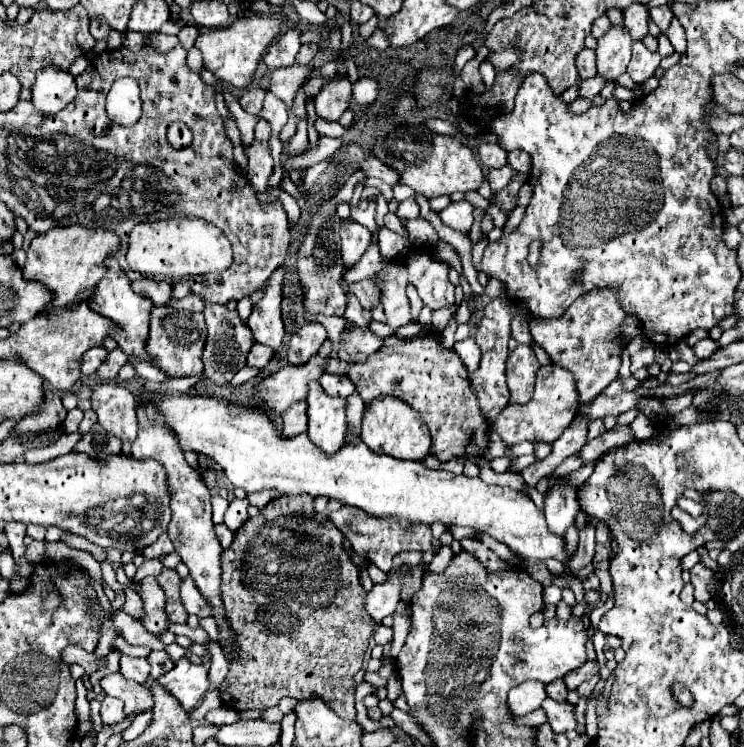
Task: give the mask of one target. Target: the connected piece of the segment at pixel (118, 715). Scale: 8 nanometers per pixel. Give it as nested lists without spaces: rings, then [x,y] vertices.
[[[106,696],[102,700],[102,708],[100,708],[100,714],[102,714],[102,722],[104,724],[118,724],[124,720],[124,712],[122,712],[122,702],[118,698],[110,698]]]

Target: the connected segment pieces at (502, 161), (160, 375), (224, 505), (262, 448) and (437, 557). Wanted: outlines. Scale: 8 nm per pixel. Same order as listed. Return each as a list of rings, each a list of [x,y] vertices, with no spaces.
[[[480,144],[478,148],[476,148],[476,152],[478,152],[478,158],[480,158],[480,162],[484,164],[484,166],[488,166],[488,168],[502,168],[502,166],[506,166],[506,156],[508,156],[508,152],[504,150],[504,148],[500,148],[498,144]]]
[[[130,356],[130,362],[132,362],[132,366],[136,368],[138,376],[144,378],[144,380],[150,380],[150,382],[158,382],[158,384],[162,384],[162,382],[168,378],[162,370],[158,370],[158,368],[156,368],[154,364],[150,364],[150,362],[136,360],[136,358],[132,358],[132,356]]]
[[[215,495],[211,499],[212,503],[212,520],[213,523],[220,524],[223,523],[224,514],[229,506],[229,501],[222,498],[219,495]]]
[[[146,390],[138,404],[146,410],[150,420],[162,414],[184,452],[192,450],[216,462],[222,472],[226,472],[230,484],[244,492],[278,490],[288,496],[326,496],[374,516],[402,516],[408,522],[470,526],[488,532],[522,558],[554,558],[566,566],[570,562],[564,550],[564,536],[552,534],[546,526],[544,512],[518,490],[490,486],[480,478],[468,478],[464,474],[456,476],[444,470],[428,470],[420,462],[374,454],[364,442],[356,446],[346,444],[336,454],[324,454],[312,446],[308,434],[284,438],[264,410],[240,408],[214,394],[180,396]]]
[[[441,546],[437,554],[434,555],[432,561],[429,564],[425,564],[424,574],[429,574],[430,572],[444,572],[453,556],[454,553],[450,546]]]

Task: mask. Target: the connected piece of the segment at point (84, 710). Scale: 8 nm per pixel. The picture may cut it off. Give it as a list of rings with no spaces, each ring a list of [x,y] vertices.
[[[82,678],[75,680],[76,685],[76,701],[75,701],[75,711],[77,715],[78,721],[87,721],[91,722],[91,713],[90,713],[90,705],[87,699],[87,689],[84,686],[84,681]]]

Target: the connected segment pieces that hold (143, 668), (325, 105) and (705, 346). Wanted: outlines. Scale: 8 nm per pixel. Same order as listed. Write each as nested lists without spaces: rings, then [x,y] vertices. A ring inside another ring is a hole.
[[[122,656],[120,658],[120,672],[124,678],[134,680],[134,682],[144,682],[150,676],[150,664],[146,658],[132,658],[132,656]]]
[[[332,80],[314,98],[318,118],[326,122],[338,122],[342,112],[350,106],[352,84],[348,80]]]
[[[704,338],[704,340],[696,342],[696,344],[692,346],[692,350],[694,350],[694,356],[696,356],[696,358],[704,360],[704,358],[708,358],[710,354],[714,354],[714,350],[718,350],[718,344],[716,344],[714,340],[710,340],[710,338]]]

